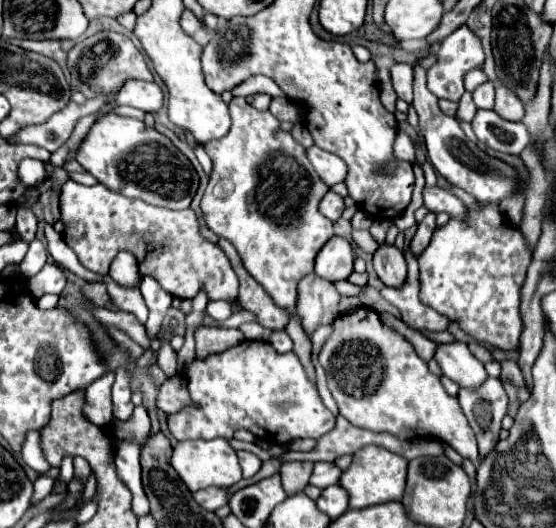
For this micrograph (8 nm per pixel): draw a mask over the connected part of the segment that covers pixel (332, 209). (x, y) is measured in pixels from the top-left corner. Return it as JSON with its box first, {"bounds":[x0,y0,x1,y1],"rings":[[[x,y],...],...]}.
{"bounds":[320,191,344,221],"rings":[[[328,191],[320,203],[320,213],[330,221],[338,221],[342,217],[342,211],[344,211],[344,199],[338,193]]]}

